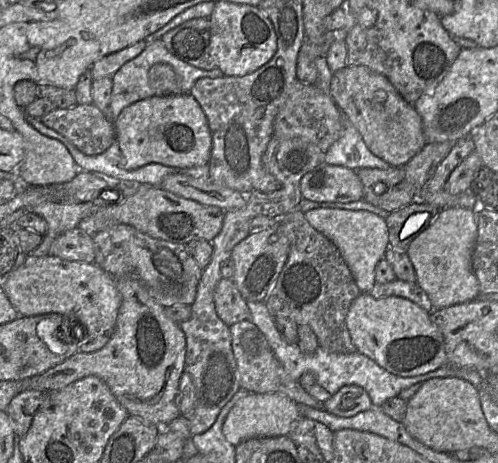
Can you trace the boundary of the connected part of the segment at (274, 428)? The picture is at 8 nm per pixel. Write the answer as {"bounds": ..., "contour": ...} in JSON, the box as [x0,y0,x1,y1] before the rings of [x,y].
{"bounds":[222,393,301,446],"contour":[[[250,393],[236,402],[227,415],[222,432],[226,440],[237,446],[252,438],[287,436],[291,424],[301,417],[298,404],[279,394]]]}

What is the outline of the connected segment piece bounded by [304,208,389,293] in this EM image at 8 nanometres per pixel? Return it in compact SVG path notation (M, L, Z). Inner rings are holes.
M315 208L305 212L304 216L315 230L337 246L360 291L369 293L376 283L376 265L384 258L389 249L385 219L365 210L353 211L334 208Z

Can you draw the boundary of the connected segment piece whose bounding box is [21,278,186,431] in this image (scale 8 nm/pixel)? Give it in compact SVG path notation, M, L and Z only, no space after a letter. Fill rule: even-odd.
M115 278L121 295L114 332L108 343L98 351L76 352L63 362L31 378L21 380L22 390L51 392L87 376L103 380L129 415L162 427L176 419L179 413L178 388L184 372L186 338L178 323L165 313L139 282Z

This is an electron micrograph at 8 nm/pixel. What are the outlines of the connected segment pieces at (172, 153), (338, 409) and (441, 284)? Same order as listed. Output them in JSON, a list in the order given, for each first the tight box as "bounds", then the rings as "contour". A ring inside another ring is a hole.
[{"bounds":[114,93,212,170],"contour":[[[189,93],[152,96],[122,109],[114,121],[121,166],[134,170],[150,163],[189,168],[208,164],[212,137],[206,116]]]},{"bounds":[323,385,372,417],"contour":[[[357,385],[343,386],[323,403],[323,409],[339,417],[352,417],[372,408],[368,393]]]},{"bounds":[406,207,481,309],"contour":[[[461,207],[441,209],[434,222],[408,245],[406,253],[414,267],[416,283],[428,295],[434,309],[475,300],[481,293],[472,268],[477,239],[476,210]]]}]

